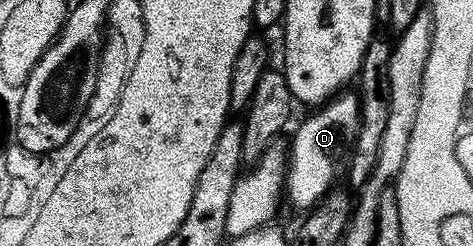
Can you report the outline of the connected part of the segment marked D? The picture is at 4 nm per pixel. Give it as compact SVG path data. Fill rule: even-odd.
M344 91L331 103L317 108L300 126L292 137L292 153L290 149L290 164L286 169L286 185L292 189L292 201L303 211L311 210L328 193L329 189L337 184L336 176L341 176L346 162L352 151L352 144L356 141L358 127L360 126L360 98L355 92Z

